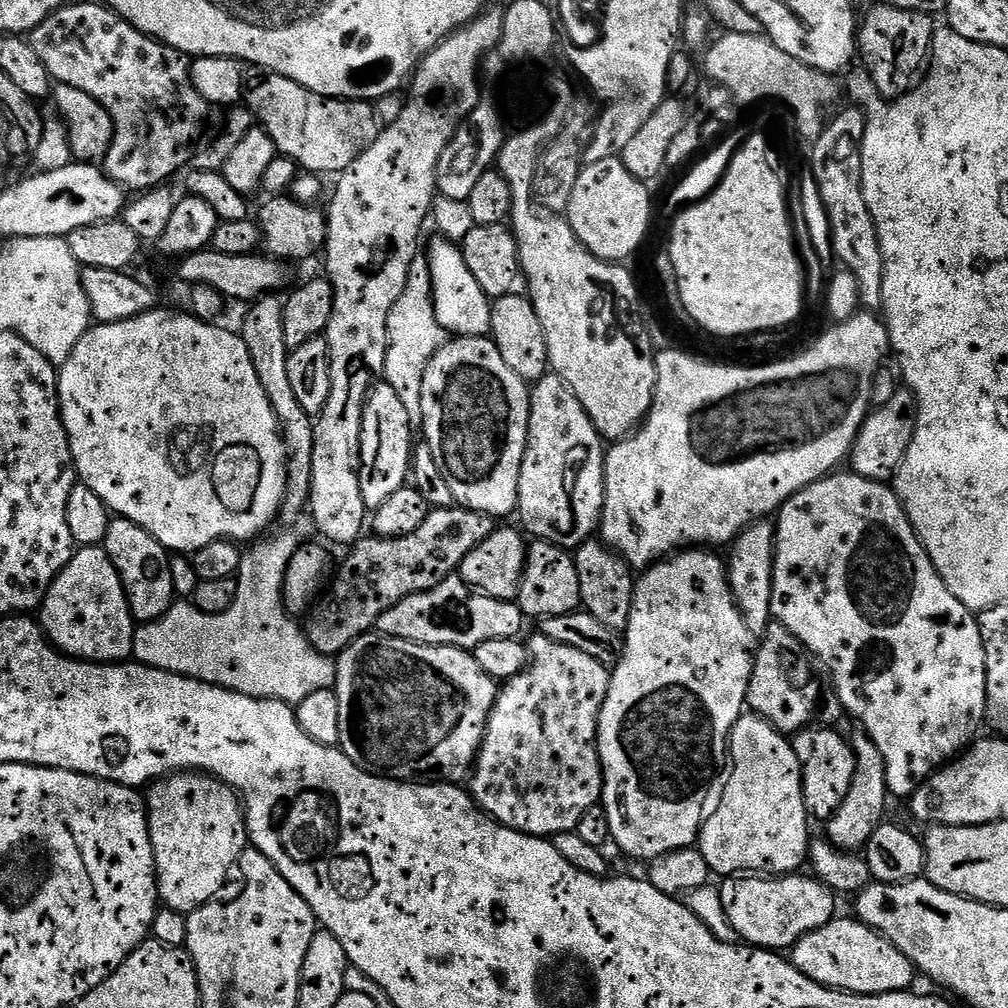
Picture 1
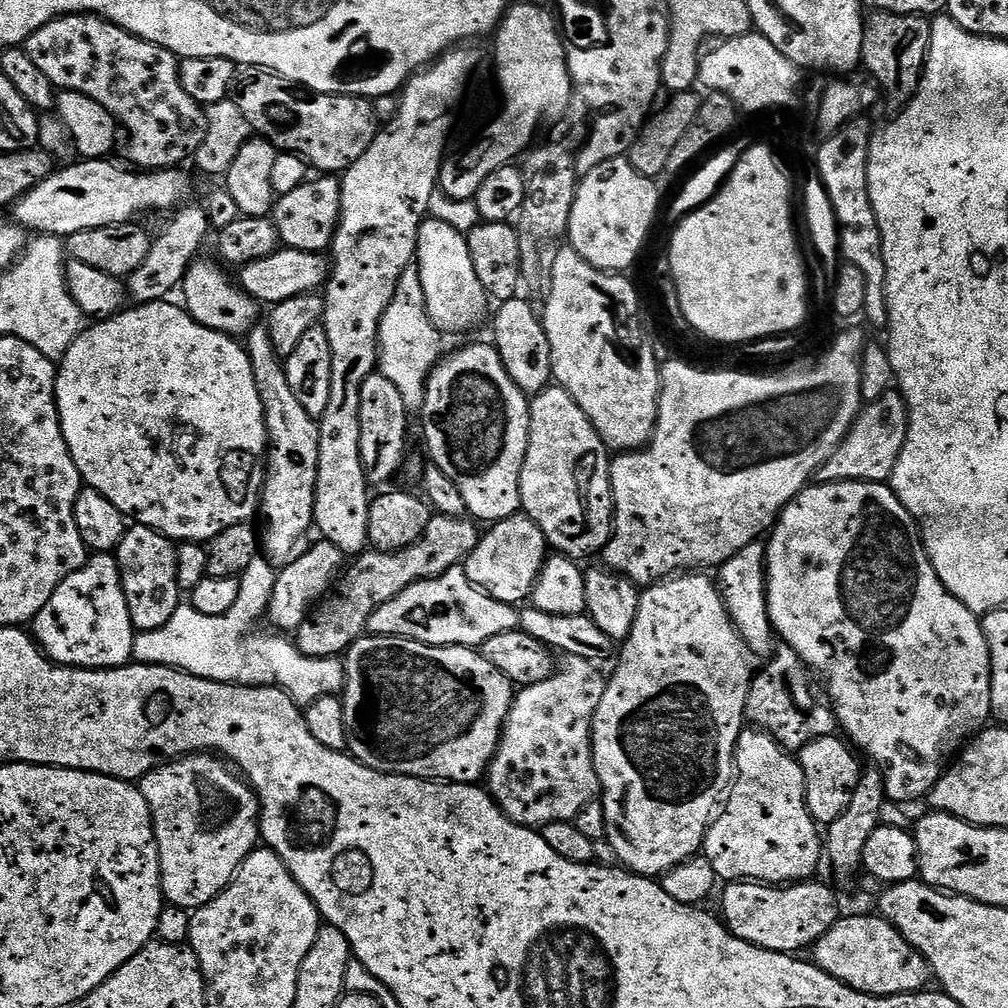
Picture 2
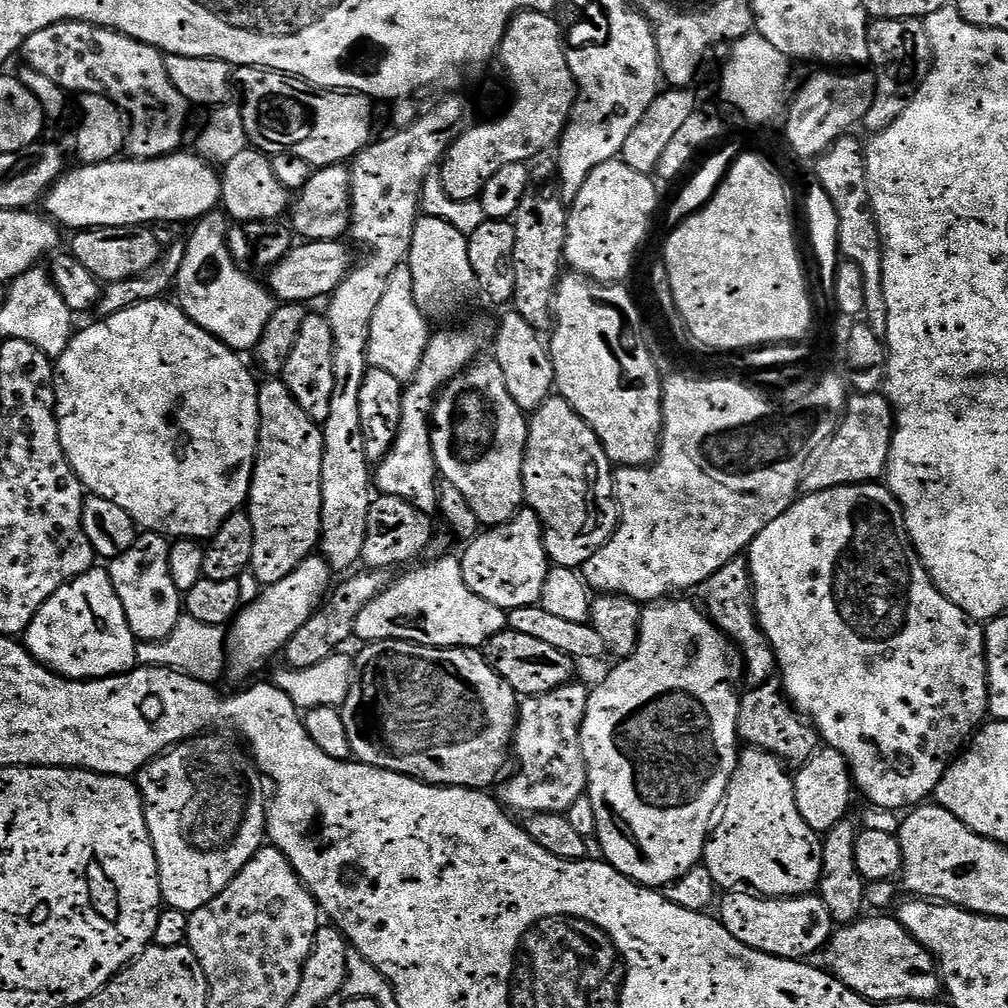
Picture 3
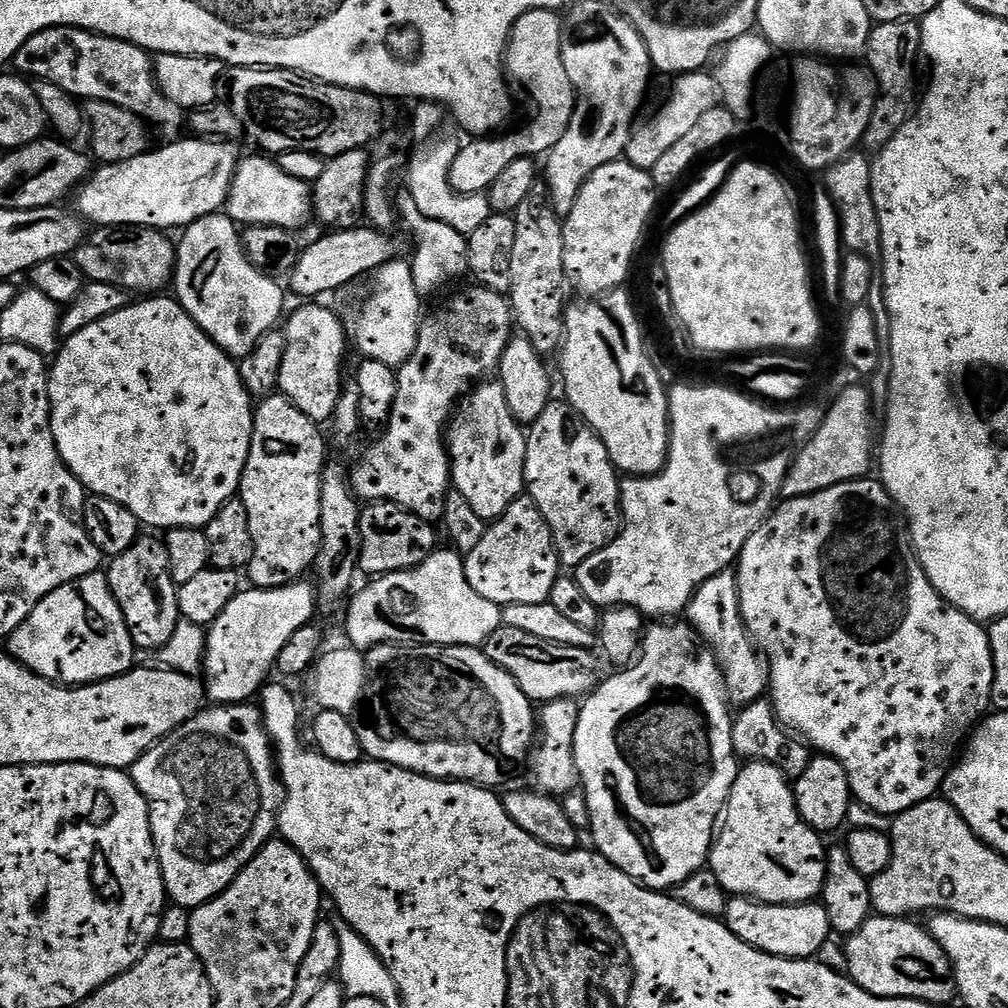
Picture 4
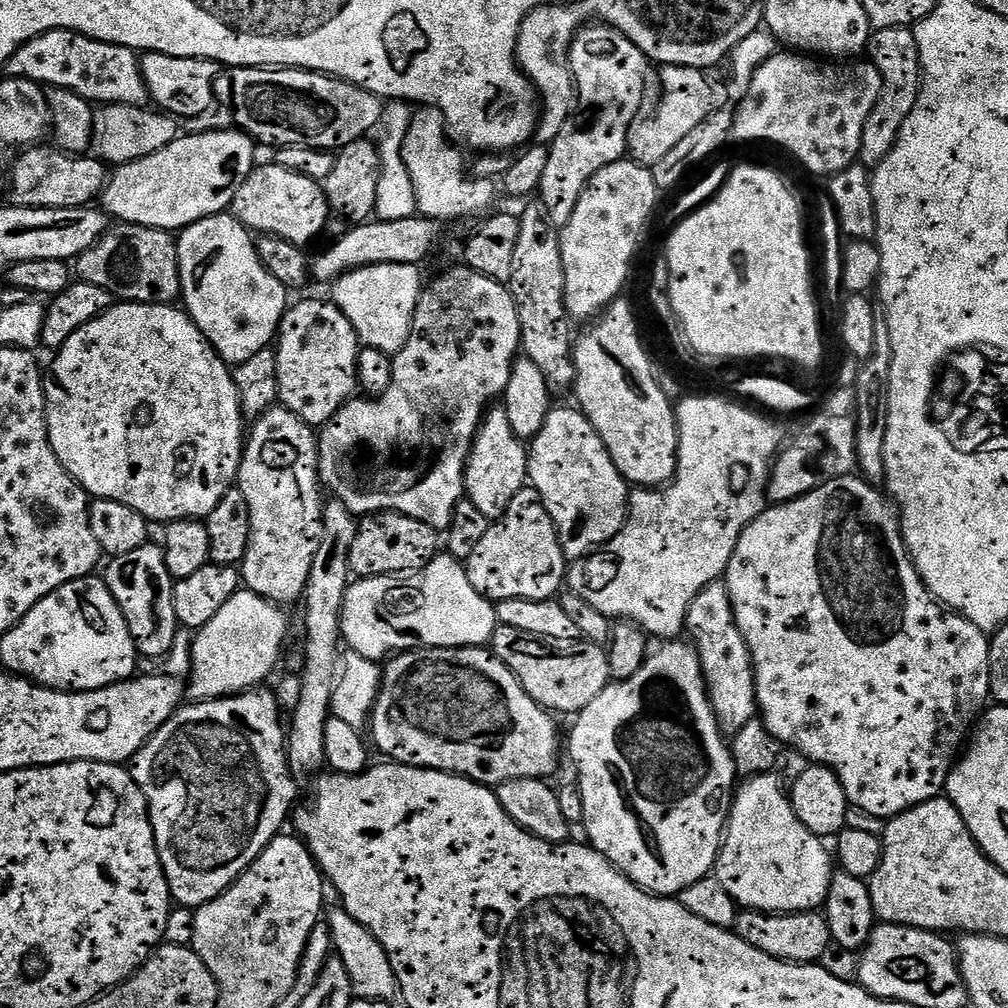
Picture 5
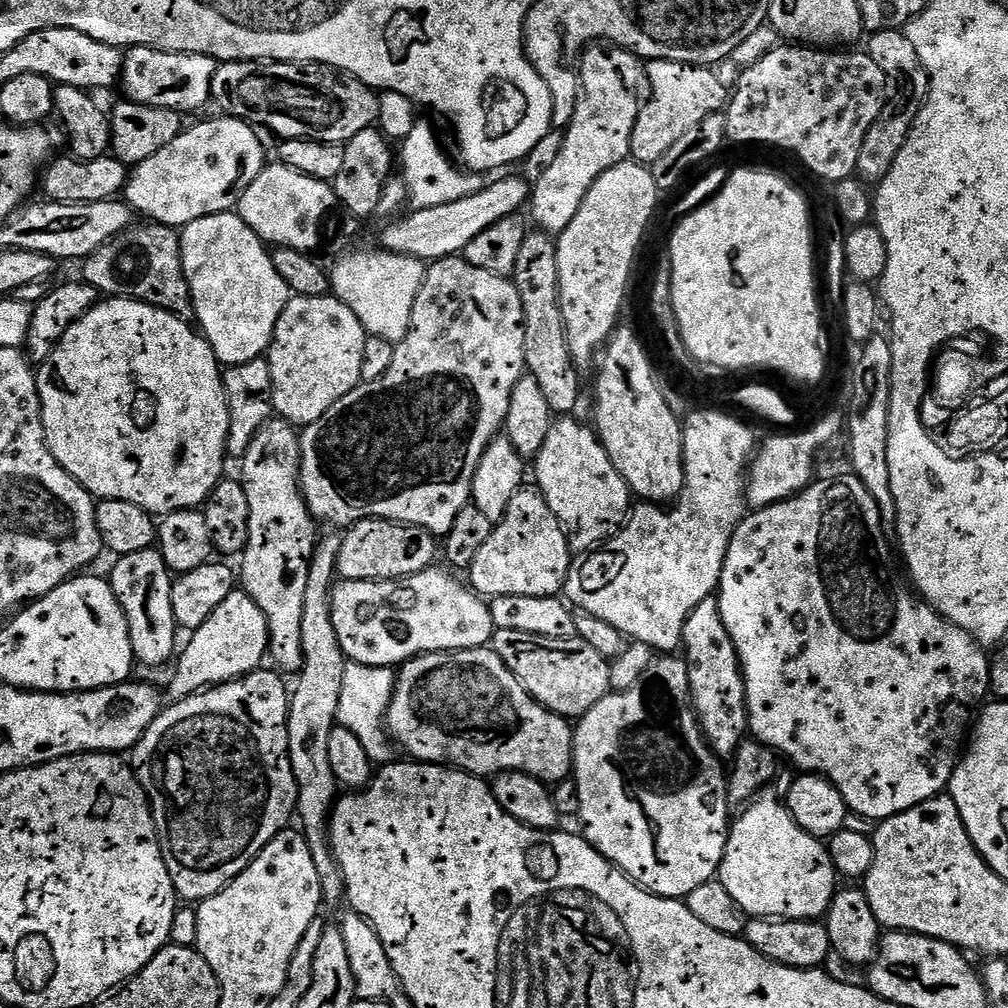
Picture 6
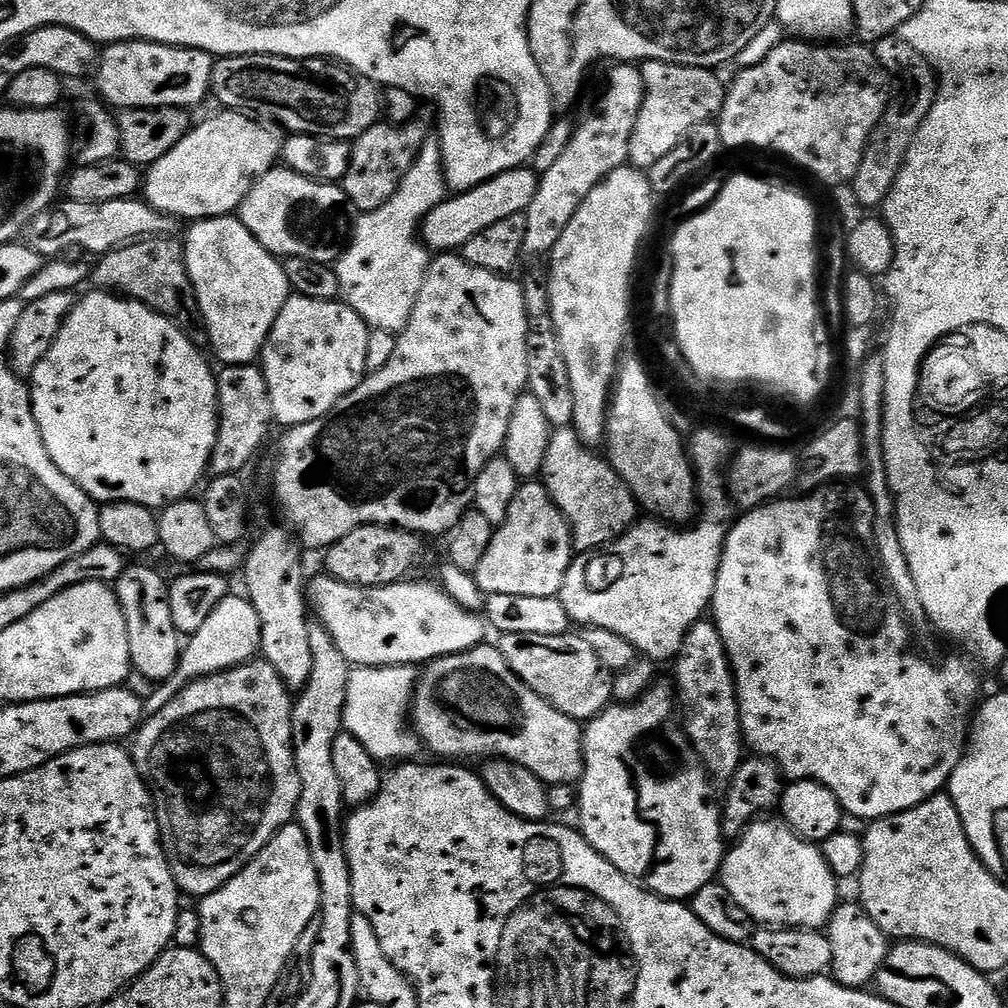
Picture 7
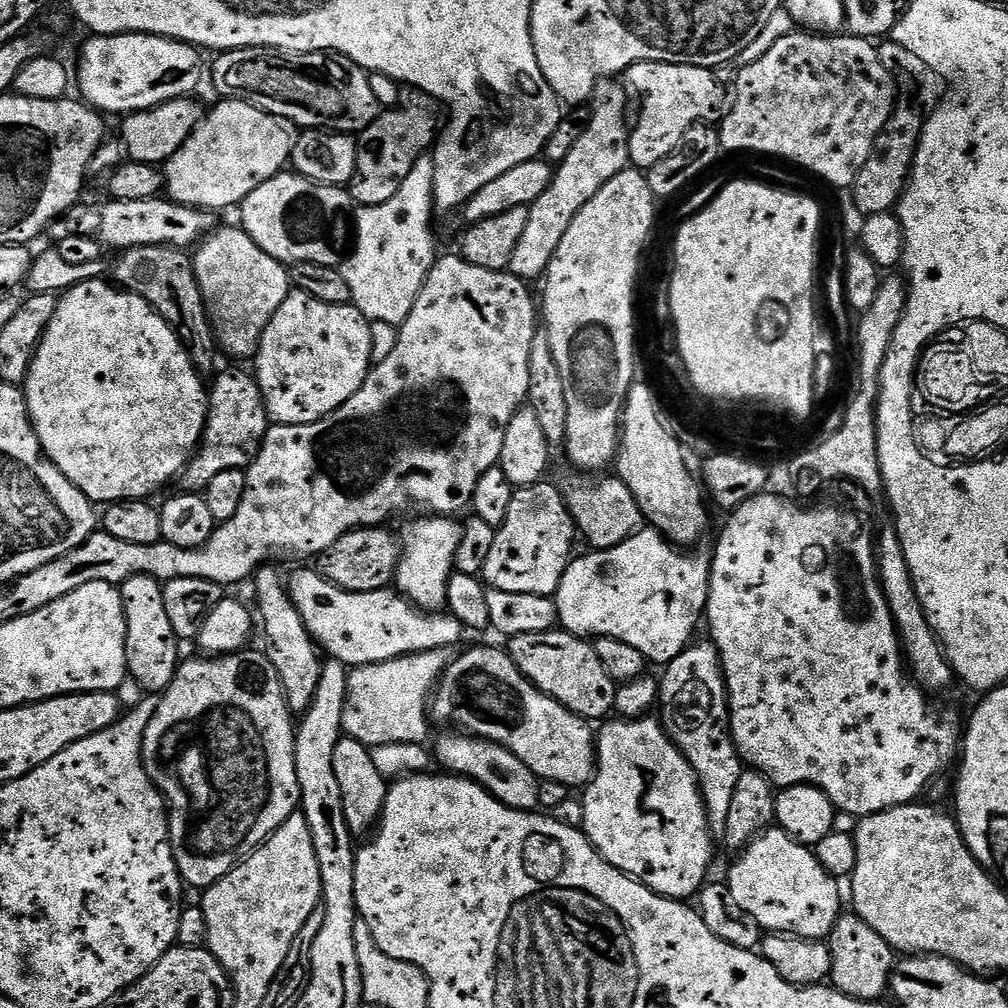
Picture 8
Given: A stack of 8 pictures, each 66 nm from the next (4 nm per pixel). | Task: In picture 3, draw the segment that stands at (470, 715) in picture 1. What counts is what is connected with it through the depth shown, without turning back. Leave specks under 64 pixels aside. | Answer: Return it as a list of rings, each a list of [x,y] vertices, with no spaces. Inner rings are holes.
[[[373,640],[365,643],[361,648],[364,649],[360,653],[355,653],[352,685],[348,697],[340,708],[342,722],[346,722],[346,735],[350,738],[353,757],[362,764],[397,772],[403,776],[412,776],[416,780],[421,780],[423,784],[439,784],[446,788],[491,789],[491,784],[495,785],[501,779],[500,771],[503,770],[504,763],[507,760],[509,763],[510,760],[510,749],[513,747],[516,734],[518,697],[516,691],[489,666],[483,655],[470,648],[431,648],[409,640]]]

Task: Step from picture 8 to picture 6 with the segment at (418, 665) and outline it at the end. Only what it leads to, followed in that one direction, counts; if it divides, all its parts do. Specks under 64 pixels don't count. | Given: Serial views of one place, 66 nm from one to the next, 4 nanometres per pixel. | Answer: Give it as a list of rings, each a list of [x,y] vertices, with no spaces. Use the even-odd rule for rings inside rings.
[[[345,663],[342,674],[342,698],[338,698],[336,722],[339,727],[350,730],[350,734],[354,734],[354,738],[358,738],[358,742],[362,742],[366,754],[376,766],[390,764],[397,759],[397,749],[394,747],[386,727],[388,707],[392,702],[395,690],[396,672],[392,668],[375,668],[365,664]]]

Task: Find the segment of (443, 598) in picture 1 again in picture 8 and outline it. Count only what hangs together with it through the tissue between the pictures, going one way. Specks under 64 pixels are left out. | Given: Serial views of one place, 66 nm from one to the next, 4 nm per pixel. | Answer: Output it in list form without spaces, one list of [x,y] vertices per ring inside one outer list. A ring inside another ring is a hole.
[[[300,566],[292,577],[287,577],[286,592],[292,605],[298,610],[306,630],[321,649],[328,651],[333,660],[349,666],[377,664],[393,660],[399,656],[409,656],[412,652],[429,652],[435,648],[450,648],[459,645],[462,626],[451,614],[429,614],[403,596],[392,590],[382,592],[351,592],[334,586],[326,577],[320,575],[315,567]]]

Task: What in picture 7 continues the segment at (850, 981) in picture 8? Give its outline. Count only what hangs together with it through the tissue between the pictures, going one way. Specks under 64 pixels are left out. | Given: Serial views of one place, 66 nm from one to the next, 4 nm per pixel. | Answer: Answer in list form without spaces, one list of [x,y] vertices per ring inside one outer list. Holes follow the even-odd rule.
[[[859,902],[837,903],[827,922],[826,931],[830,938],[832,955],[831,979],[847,988],[867,989],[875,981],[880,967],[886,962],[890,947],[889,936],[880,929],[878,922],[874,922],[874,918],[870,918],[870,914],[866,914],[866,910]]]

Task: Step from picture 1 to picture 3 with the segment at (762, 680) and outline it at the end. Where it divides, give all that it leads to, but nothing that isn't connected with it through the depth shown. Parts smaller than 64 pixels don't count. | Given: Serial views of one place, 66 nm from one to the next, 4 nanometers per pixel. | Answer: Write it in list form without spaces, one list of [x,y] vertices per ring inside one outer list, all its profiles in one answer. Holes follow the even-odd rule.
[[[773,678],[765,684],[755,685],[747,690],[748,693],[740,696],[738,726],[736,727],[736,735],[745,745],[760,748],[772,756],[781,758],[800,755],[803,757],[809,750],[817,747],[816,729],[801,713],[796,711],[779,679]]]

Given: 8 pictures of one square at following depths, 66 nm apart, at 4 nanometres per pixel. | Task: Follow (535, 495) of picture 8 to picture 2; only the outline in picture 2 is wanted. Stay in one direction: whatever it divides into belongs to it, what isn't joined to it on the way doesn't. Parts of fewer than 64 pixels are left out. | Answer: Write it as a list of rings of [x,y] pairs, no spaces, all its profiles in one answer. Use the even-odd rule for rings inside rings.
[[[523,514],[497,520],[489,528],[492,529],[481,535],[476,549],[463,561],[463,570],[468,581],[490,598],[513,606],[523,605],[531,597],[532,587],[546,559],[542,530],[538,530],[536,523]]]

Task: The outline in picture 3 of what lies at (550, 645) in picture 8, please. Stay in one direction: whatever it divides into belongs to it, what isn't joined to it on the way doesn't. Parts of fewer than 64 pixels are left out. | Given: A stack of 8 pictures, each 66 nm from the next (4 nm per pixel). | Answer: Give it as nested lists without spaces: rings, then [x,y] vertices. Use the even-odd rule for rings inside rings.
[[[511,630],[491,636],[487,644],[483,645],[482,655],[489,666],[516,691],[517,697],[520,698],[541,696],[558,686],[573,683],[575,676],[572,675],[578,668],[577,661],[571,656],[562,654],[562,650],[549,646],[547,642],[541,642],[539,638],[530,638],[526,634],[518,634]]]

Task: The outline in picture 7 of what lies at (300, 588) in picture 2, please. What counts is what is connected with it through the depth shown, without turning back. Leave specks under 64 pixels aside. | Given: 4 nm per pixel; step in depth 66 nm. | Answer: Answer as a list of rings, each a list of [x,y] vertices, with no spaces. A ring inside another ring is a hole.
[[[228,595],[214,608],[209,618],[202,622],[201,629],[191,633],[187,639],[181,651],[179,666],[173,676],[175,687],[181,689],[193,680],[244,664],[259,653],[260,642],[261,622],[258,621],[253,604],[243,595]]]

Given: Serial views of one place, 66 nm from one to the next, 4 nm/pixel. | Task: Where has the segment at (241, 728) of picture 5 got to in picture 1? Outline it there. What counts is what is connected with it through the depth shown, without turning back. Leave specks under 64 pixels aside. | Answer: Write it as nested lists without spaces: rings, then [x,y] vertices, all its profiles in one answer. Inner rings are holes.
[[[185,770],[173,772],[155,781],[147,789],[146,807],[148,833],[156,859],[156,887],[159,899],[167,907],[185,914],[193,912],[201,904],[215,901],[219,897],[216,895],[219,894],[220,887],[227,882],[228,875],[234,872],[240,855],[250,844],[248,826],[244,819],[244,805],[239,795],[230,785],[209,776],[207,772]]]

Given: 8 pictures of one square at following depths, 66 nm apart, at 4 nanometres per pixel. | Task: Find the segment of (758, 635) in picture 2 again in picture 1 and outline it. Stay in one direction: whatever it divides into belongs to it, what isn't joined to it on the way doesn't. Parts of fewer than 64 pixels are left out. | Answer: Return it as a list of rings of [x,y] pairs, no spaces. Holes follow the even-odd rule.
[[[771,519],[756,521],[748,528],[743,528],[727,549],[726,567],[728,570],[728,585],[732,591],[738,610],[744,615],[746,626],[753,633],[760,634],[767,629],[772,615],[772,575],[774,574],[774,554],[776,553],[776,526]]]

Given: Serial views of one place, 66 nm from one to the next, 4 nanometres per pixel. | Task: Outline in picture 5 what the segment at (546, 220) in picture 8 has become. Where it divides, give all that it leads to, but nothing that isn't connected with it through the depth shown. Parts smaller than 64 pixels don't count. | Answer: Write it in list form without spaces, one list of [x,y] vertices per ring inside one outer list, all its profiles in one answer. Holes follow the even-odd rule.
[[[607,26],[581,28],[568,52],[568,63],[572,66],[572,79],[578,89],[578,112],[584,124],[551,141],[546,171],[542,173],[538,189],[539,203],[544,205],[546,214],[557,226],[570,222],[578,198],[598,170],[625,159],[628,135],[641,115],[640,103],[644,100],[644,83],[648,80],[650,67],[648,57],[630,42],[630,38]]]

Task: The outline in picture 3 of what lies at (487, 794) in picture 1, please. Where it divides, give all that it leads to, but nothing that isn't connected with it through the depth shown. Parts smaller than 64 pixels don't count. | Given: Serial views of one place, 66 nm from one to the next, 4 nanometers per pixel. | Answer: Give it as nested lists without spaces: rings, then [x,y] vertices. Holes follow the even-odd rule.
[[[573,682],[558,686],[541,696],[527,697],[519,705],[514,737],[516,773],[508,781],[505,779],[498,791],[498,799],[505,809],[523,814],[566,814],[570,805],[587,793],[588,771],[580,735],[588,709],[589,691],[589,685]]]

